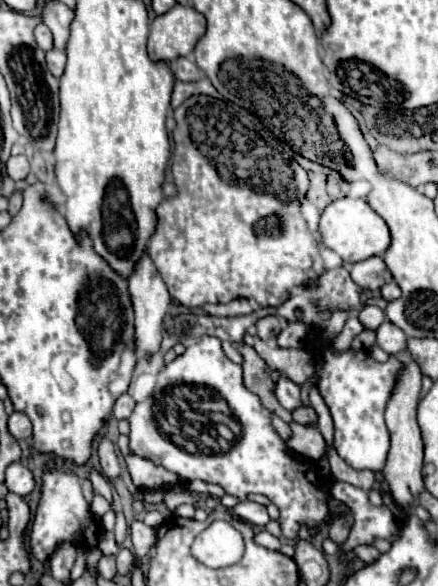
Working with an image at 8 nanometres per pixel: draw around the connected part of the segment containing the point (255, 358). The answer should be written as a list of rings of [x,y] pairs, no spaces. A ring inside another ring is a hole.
[[[233,344],[241,356],[243,356],[243,384],[247,390],[255,392],[261,402],[265,404],[265,408],[273,410],[283,422],[291,422],[291,414],[285,412],[279,402],[273,398],[273,388],[271,388],[271,376],[269,376],[269,366],[265,364],[263,358],[259,358],[259,354],[247,346],[247,344]]]

